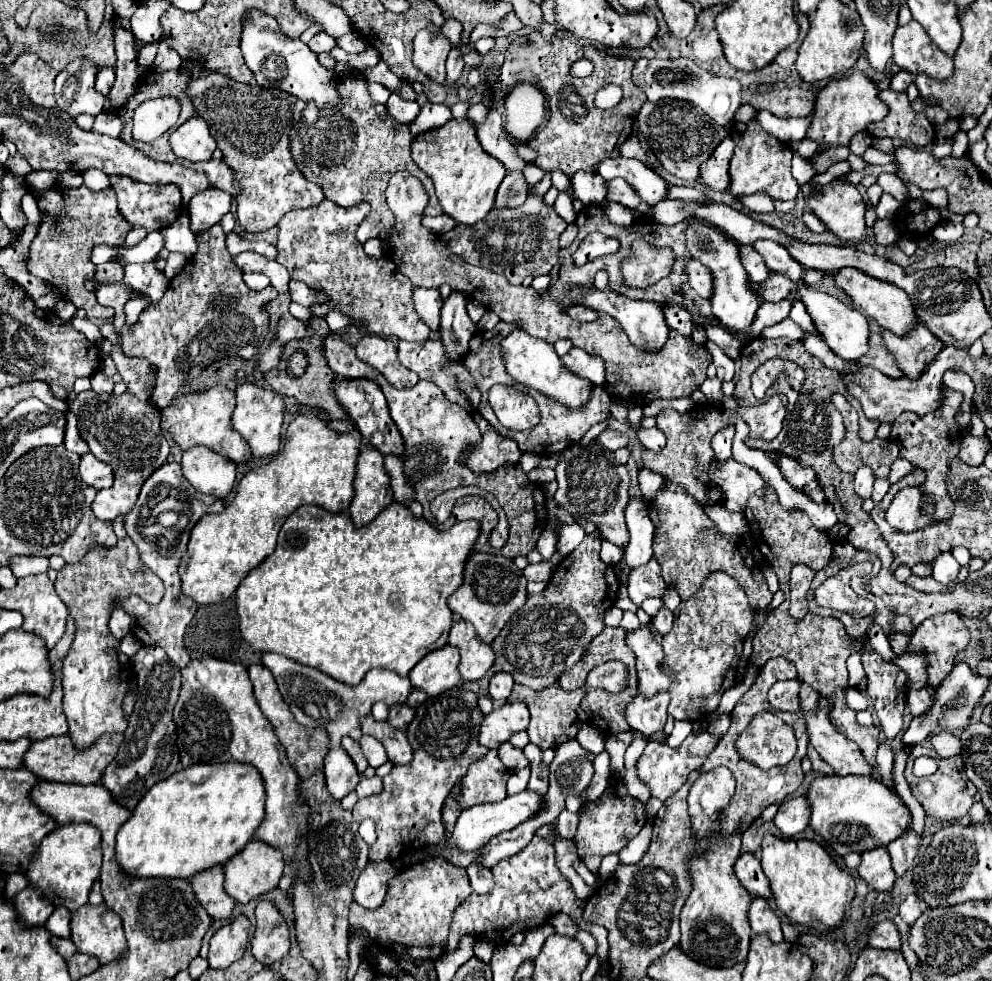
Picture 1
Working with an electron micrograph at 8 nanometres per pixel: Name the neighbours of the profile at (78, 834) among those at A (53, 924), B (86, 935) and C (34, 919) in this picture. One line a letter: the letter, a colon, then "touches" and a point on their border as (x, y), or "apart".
A: touches (64, 907)
B: touches (80, 906)
C: touches (42, 893)

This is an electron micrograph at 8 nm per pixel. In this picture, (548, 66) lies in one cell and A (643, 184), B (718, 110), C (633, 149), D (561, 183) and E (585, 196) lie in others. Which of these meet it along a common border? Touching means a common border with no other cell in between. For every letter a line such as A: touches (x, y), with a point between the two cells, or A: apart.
A: touches (605, 159)
B: touches (636, 85)
C: touches (622, 141)
D: touches (561, 171)
E: touches (584, 171)

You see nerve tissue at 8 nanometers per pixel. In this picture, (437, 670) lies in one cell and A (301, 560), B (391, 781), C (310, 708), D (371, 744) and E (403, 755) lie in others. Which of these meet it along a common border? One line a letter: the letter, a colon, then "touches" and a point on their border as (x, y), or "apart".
A: touches (425, 656)
B: touches (444, 690)
C: touches (410, 682)
D: apart
E: apart

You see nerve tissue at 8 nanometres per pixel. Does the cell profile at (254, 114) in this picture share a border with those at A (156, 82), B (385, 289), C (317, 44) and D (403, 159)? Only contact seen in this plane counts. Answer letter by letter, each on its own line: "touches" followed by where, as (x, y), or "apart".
A: touches (190, 96)
B: touches (299, 208)
C: apart
D: touches (294, 160)

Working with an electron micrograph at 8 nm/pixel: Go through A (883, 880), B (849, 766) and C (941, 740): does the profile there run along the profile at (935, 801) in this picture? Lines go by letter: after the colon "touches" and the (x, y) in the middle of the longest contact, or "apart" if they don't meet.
A: apart
B: apart
C: touches (944, 757)

